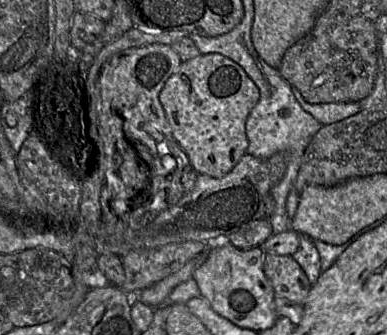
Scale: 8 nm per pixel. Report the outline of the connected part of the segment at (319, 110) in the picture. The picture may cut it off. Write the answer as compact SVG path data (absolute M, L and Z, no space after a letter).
M292 88L292 91L303 110L312 115L322 126L342 121L360 111L359 103L310 104L296 88Z

